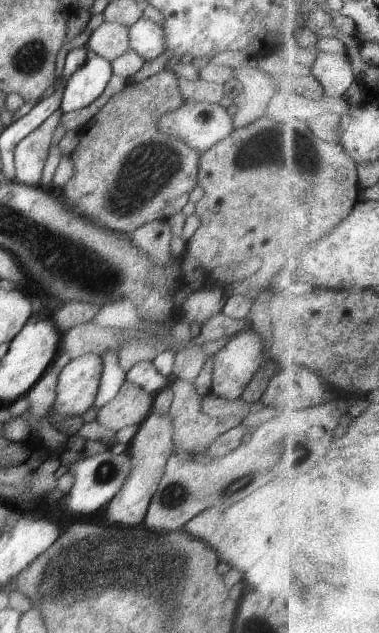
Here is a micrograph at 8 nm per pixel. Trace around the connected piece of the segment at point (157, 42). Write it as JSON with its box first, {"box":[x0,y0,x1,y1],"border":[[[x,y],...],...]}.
{"box":[130,17,167,60],"border":[[[141,17],[130,26],[130,48],[145,60],[152,60],[167,50],[163,27],[151,19]]]}

